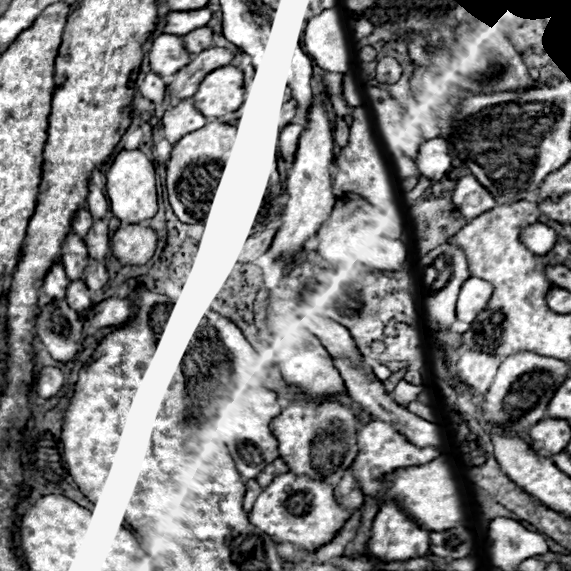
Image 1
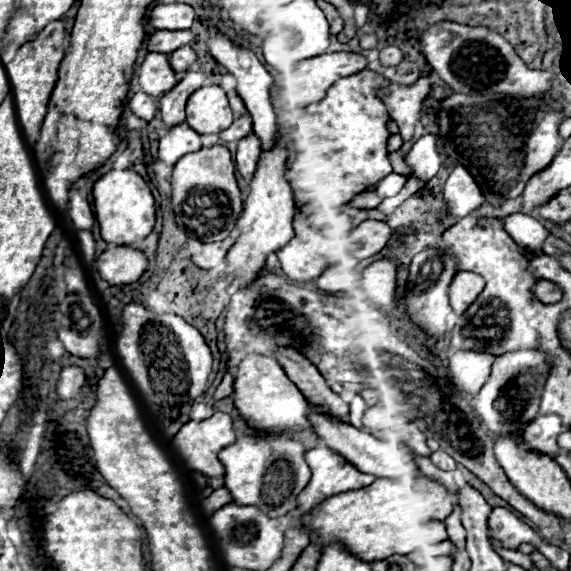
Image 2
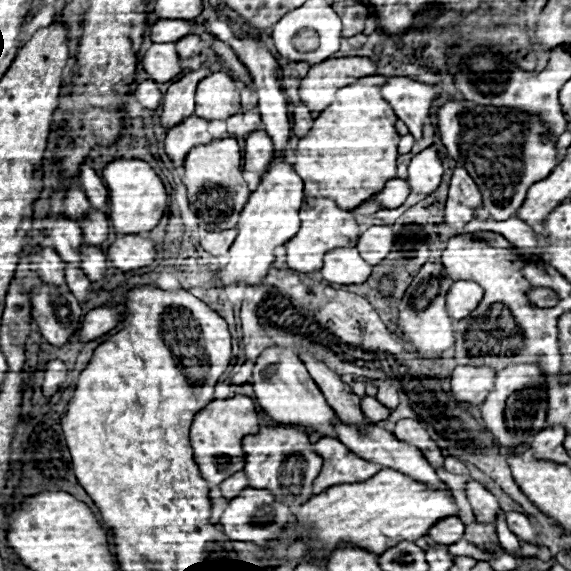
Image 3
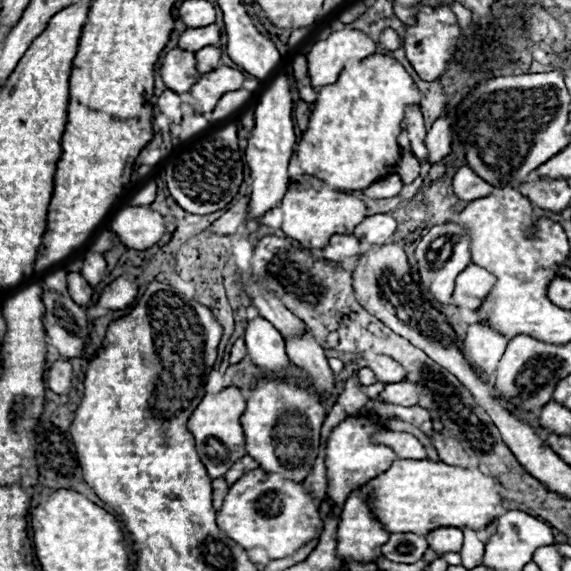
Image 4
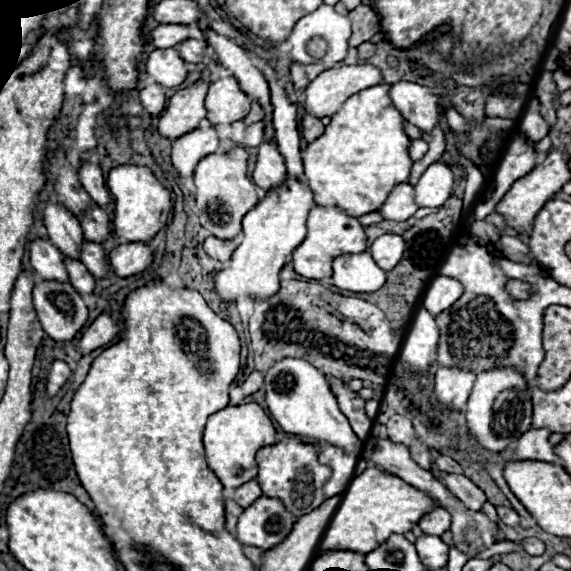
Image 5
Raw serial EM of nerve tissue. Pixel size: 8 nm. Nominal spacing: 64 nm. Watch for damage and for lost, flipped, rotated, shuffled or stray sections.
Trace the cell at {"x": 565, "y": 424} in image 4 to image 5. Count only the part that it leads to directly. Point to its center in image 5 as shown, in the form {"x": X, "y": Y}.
{"x": 534, "y": 445}

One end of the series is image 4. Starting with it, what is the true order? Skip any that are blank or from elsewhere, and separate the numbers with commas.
4, 1, 2, 3, 5

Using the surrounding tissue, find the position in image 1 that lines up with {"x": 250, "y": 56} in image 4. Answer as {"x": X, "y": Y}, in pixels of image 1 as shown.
{"x": 246, "y": 34}

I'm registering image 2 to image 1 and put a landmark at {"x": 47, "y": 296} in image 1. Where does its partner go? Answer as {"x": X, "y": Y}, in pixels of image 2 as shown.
{"x": 71, "y": 298}

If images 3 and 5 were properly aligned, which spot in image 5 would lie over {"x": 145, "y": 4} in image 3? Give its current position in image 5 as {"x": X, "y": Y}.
{"x": 152, "y": 7}

